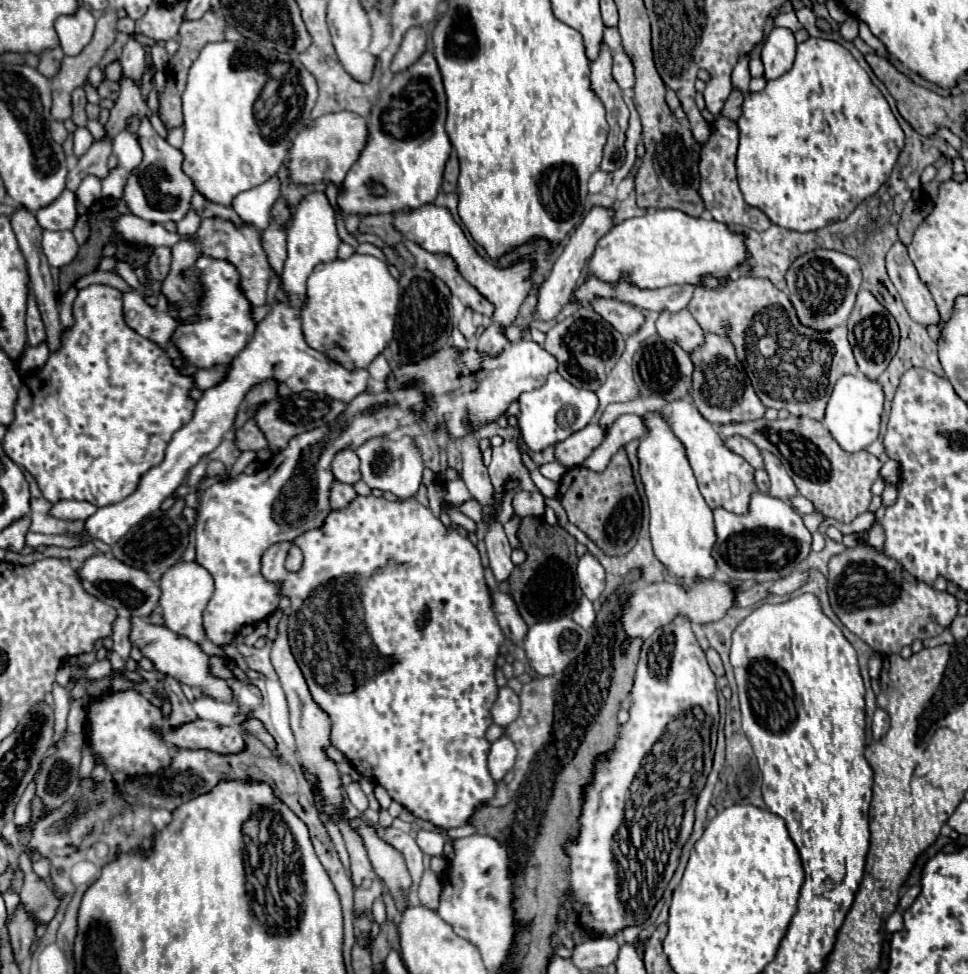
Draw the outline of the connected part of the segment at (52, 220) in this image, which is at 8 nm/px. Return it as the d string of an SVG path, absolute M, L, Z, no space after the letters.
M64 190L50 206L36 212L36 220L44 230L72 230L76 218L76 198L70 190Z

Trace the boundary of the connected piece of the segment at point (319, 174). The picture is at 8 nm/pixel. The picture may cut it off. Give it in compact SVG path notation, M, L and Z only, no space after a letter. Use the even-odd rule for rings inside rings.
M336 112L312 120L292 140L288 152L290 178L298 184L316 184L322 180L332 180L340 188L346 172L356 162L356 156L360 156L360 148L364 148L364 140L368 140L368 124L362 116L356 116L354 112Z

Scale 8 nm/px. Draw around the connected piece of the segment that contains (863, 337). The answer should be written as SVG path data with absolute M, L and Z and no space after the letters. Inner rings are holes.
M860 290L856 306L854 306L846 326L848 326L848 340L854 350L860 372L864 376L868 376L870 380L876 380L886 370L888 362L892 360L892 356L898 350L898 324L896 324L894 316L868 290Z

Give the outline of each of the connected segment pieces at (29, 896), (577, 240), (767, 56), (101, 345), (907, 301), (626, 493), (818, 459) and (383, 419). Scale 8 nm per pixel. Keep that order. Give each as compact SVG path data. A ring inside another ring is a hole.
M22 852L18 858L18 866L24 874L22 878L22 890L20 900L24 902L26 910L38 920L38 922L50 922L56 914L56 908L60 906L60 898L56 896L56 890L50 882L42 880L32 870L32 860Z
M592 208L590 214L584 218L584 222L576 228L576 232L570 236L564 252L558 256L558 260L554 262L554 268L548 276L548 280L540 286L538 292L538 306L536 306L536 318L538 320L552 320L560 314L560 310L566 306L576 282L582 278L582 274L588 268L588 260L598 244L598 240L612 228L612 210L610 208Z
M774 28L762 48L766 80L774 80L788 72L794 64L794 56L796 56L794 32L790 28Z
M92 284L88 288L82 288L82 290L78 290L78 296L72 304L72 314L74 314L74 326L62 334L62 348L58 352L50 354L44 368L40 368L28 376L26 382L36 384L36 386L22 386L20 388L18 404L16 404L16 418L8 426L8 432L4 436L2 446L4 446L6 454L18 466L26 468L36 478L36 482L38 482L38 486L40 486L40 490L48 502L54 504L60 500L86 500L86 502L92 502L94 506L108 506L108 504L116 504L116 502L124 500L126 496L130 496L136 490L142 474L164 460L164 450L166 450L170 438L174 436L174 432L178 432L192 418L196 402L192 400L190 390L194 388L194 380L192 380L192 376L182 374L180 368L174 366L174 360L164 352L162 346L158 346L156 342L152 342L152 340L136 334L132 328L128 328L128 324L124 322L122 292L120 290L116 290L112 286L104 286L104 284Z
M896 242L888 250L886 268L888 268L888 276L894 282L910 318L922 326L930 326L930 324L940 326L942 320L940 320L936 302L932 300L932 294L928 292L926 284L920 282L918 272L902 242Z
M624 448L612 456L604 472L588 472L584 466L566 470L558 488L558 502L566 510L568 520L578 526L606 556L624 556L634 548L642 526L642 500Z
M788 416L786 420L766 420L766 418L760 418L760 420L750 420L750 422L744 422L744 424L720 424L720 434L724 438L730 438L730 436L744 436L748 438L752 444L756 444L760 450L766 450L766 452L772 452L780 458L780 462L784 464L786 472L792 476L798 492L808 498L814 508L818 512L822 512L824 516L828 518L834 518L842 524L850 524L856 516L860 516L862 512L868 510L868 504L872 500L872 492L870 492L870 486L874 484L874 480L878 478L880 474L880 468L882 468L882 462L872 456L868 450L860 450L860 452L844 452L838 442L832 438L832 434L824 428L822 422L818 420L812 420L812 418L802 418L802 416Z
M420 382L412 386L390 386L384 392L376 392L376 394L362 392L360 396L356 396L352 402L346 404L344 412L332 424L324 424L324 428L314 428L312 432L294 436L288 448L274 454L270 462L258 472L250 476L240 474L236 480L228 484L216 482L214 486L202 492L198 520L196 520L196 562L202 564L214 576L214 584L216 584L214 596L204 610L204 620L202 620L204 632L210 642L214 642L216 646L232 644L234 636L240 632L242 626L256 624L278 610L280 584L264 580L260 572L260 558L272 544L286 542L286 540L290 542L296 536L304 534L306 530L316 528L324 522L324 518L330 512L328 494L334 480L330 462L334 454L344 448L356 450L360 444L364 444L372 436L390 434L410 424L422 424L422 414L430 404L432 404L432 396L424 394L424 388Z

